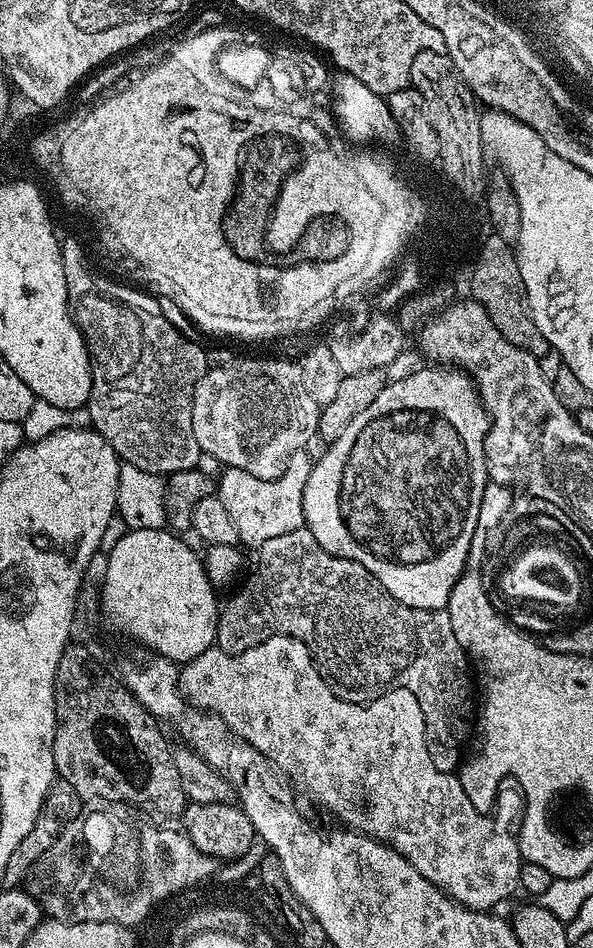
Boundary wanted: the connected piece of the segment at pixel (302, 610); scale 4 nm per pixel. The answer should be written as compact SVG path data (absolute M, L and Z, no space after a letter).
M307 526L298 530L290 530L290 534L281 534L279 538L270 538L270 542L262 542L262 546L255 549L254 556L256 556L256 561L253 564L251 561L250 571L243 577L242 583L231 593L233 596L228 601L223 601L220 617L216 623L215 647L221 648L226 654L242 654L246 650L258 646L267 636L298 638L310 650L312 660L316 663L316 669L334 690L334 694L352 704L366 704L369 700L375 700L381 691L382 685L380 683L383 682L384 676L397 676L400 679L397 681L403 687L410 689L414 698L418 698L418 706L422 706L422 718L426 722L426 750L430 750L430 762L434 762L437 770L455 773L462 763L460 747L463 746L464 739L468 736L468 715L471 712L473 715L474 712L474 676L470 671L470 661L465 656L458 638L454 638L454 626L450 626L450 614L447 610L442 608L411 608L398 602L398 598L391 596L386 590L386 586L382 586L382 582L378 582L378 578L374 578L374 574L370 574L370 570L366 570L366 566L353 560L338 558L334 554L322 550L322 546L318 546L314 534L310 534Z

